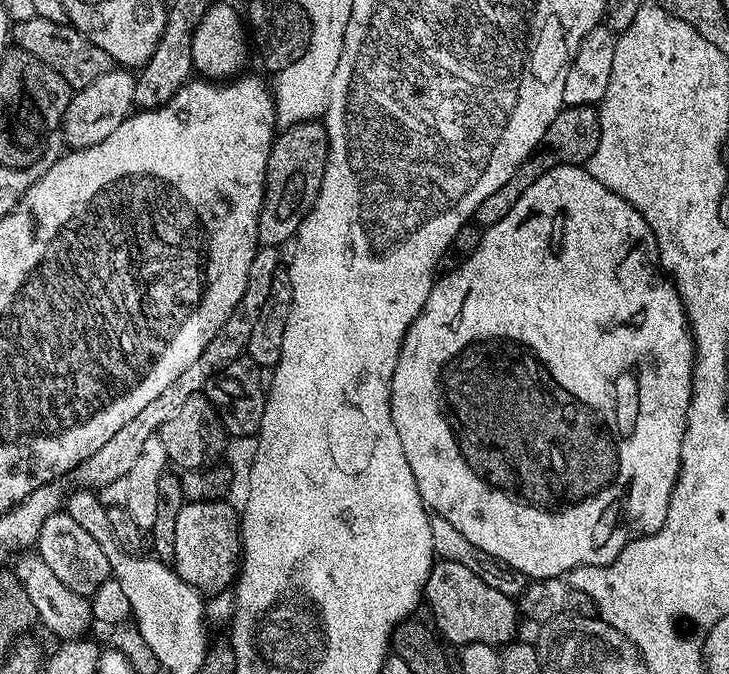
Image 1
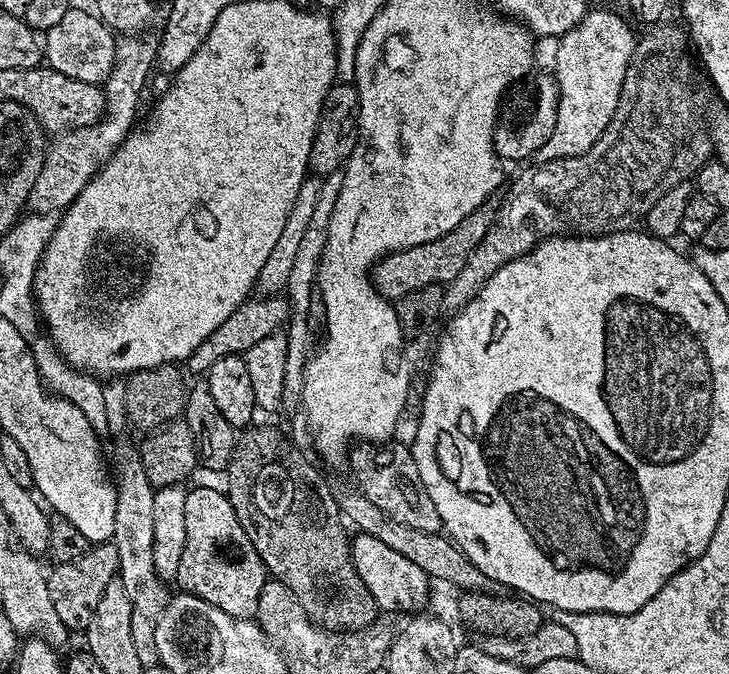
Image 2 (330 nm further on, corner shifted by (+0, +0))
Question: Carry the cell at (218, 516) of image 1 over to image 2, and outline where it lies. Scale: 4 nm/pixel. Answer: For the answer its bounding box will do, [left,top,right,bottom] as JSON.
[175,488,266,619]

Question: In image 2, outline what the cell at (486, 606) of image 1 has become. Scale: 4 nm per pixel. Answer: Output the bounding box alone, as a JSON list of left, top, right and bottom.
[351,534,430,614]

